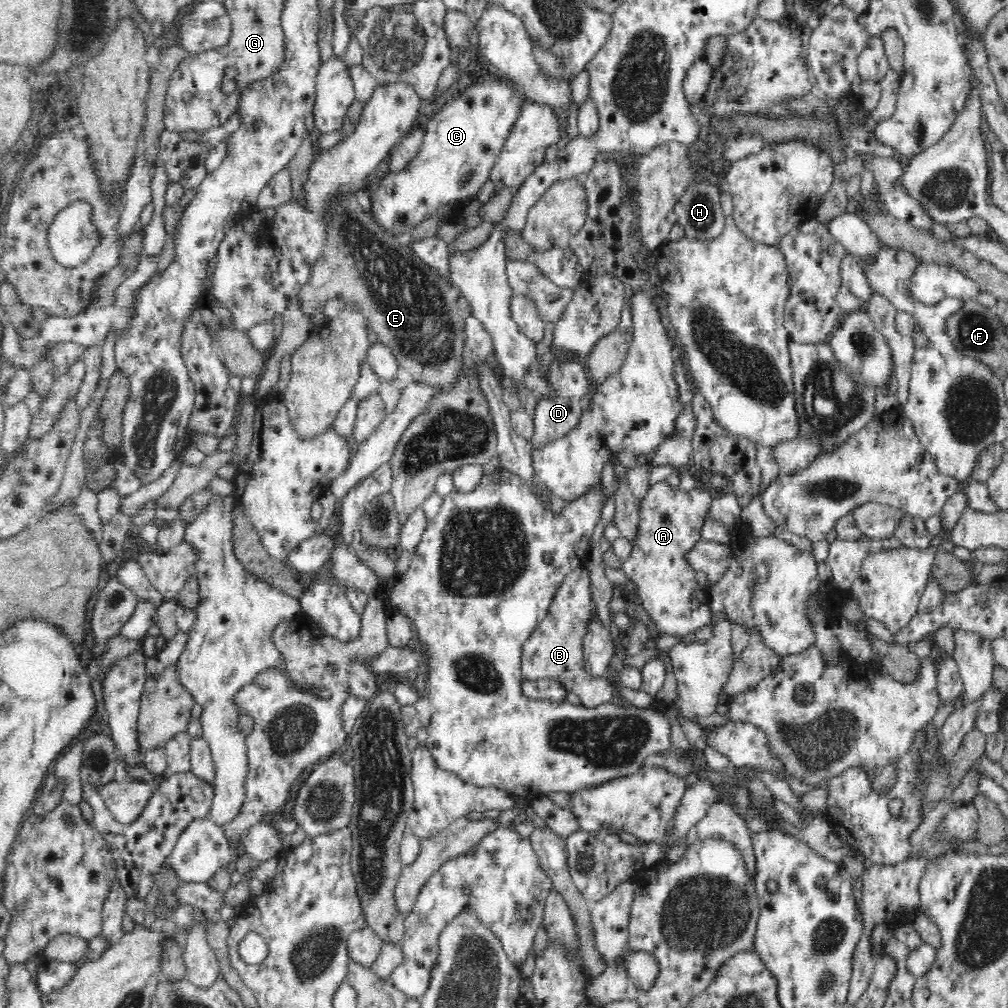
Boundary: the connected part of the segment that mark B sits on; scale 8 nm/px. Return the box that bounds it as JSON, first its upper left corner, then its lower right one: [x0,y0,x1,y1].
[520,565,655,708]

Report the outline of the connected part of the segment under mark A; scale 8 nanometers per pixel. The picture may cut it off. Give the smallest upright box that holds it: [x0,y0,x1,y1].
[623,482,714,637]

